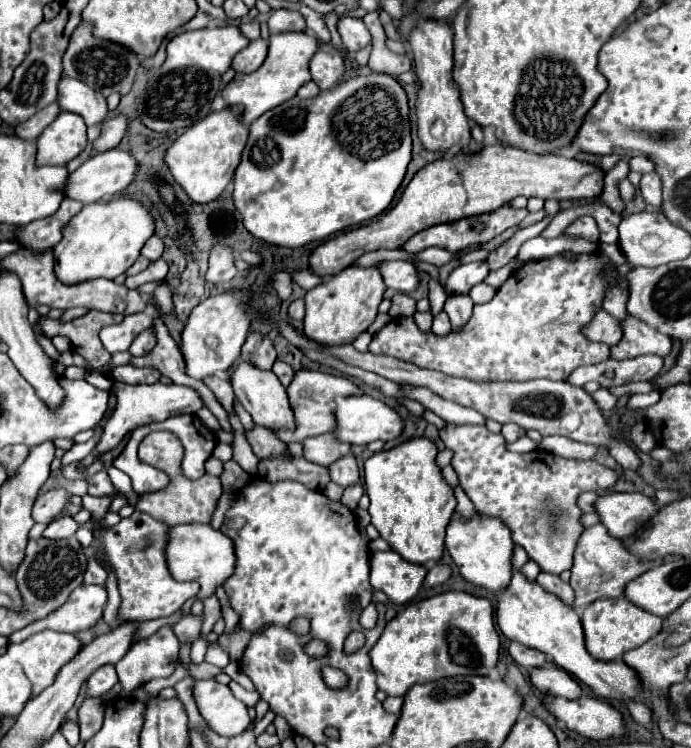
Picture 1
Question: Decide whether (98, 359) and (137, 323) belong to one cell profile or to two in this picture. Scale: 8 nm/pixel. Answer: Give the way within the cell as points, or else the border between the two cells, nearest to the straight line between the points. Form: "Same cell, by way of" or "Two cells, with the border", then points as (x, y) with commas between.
Two cells, with the border (111, 355), (105, 350), (99, 334), (104, 327), (120, 324), (124, 320), (124, 316)

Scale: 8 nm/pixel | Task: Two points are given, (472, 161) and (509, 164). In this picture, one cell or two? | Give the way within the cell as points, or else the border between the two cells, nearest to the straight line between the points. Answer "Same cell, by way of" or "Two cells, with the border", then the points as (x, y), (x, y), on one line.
Same cell, by way of (491, 158)

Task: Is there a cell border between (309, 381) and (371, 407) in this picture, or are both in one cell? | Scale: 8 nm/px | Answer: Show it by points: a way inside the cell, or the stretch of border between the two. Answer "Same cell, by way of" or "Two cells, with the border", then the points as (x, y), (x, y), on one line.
Two cells, with the border (331, 435), (332, 431), (336, 428), (332, 401), (335, 398), (338, 398), (339, 396), (360, 395), (360, 393), (362, 393)

